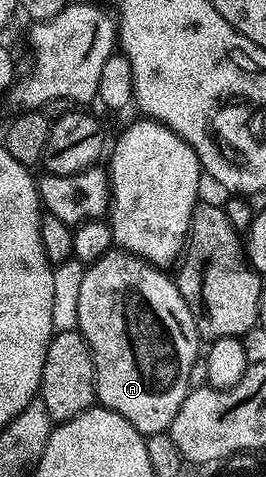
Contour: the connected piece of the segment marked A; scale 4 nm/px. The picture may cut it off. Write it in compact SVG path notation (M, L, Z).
M124 252L104 254L98 262L88 263L83 285L79 287L77 329L93 354L97 381L96 401L105 409L123 416L140 434L163 434L175 420L179 404L189 393L191 364L199 357L197 325L183 300L176 281L164 269L150 266L142 258Z

